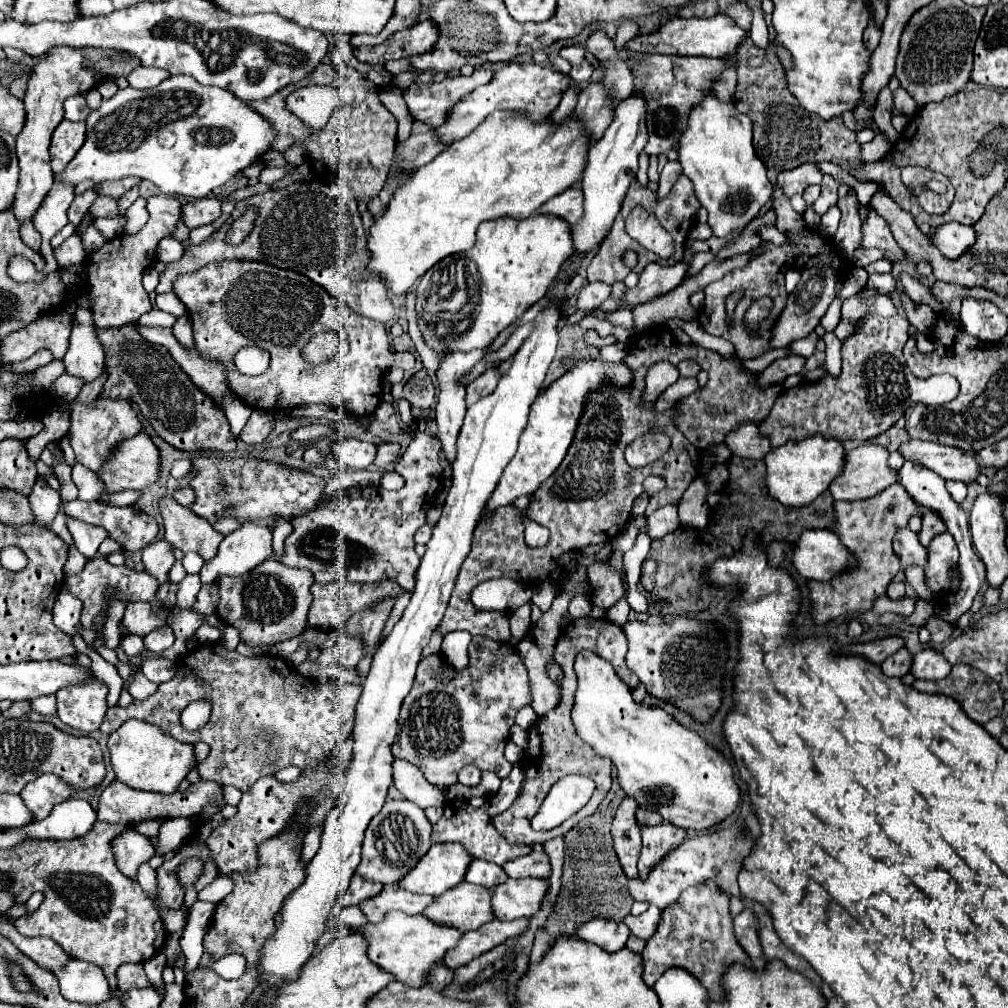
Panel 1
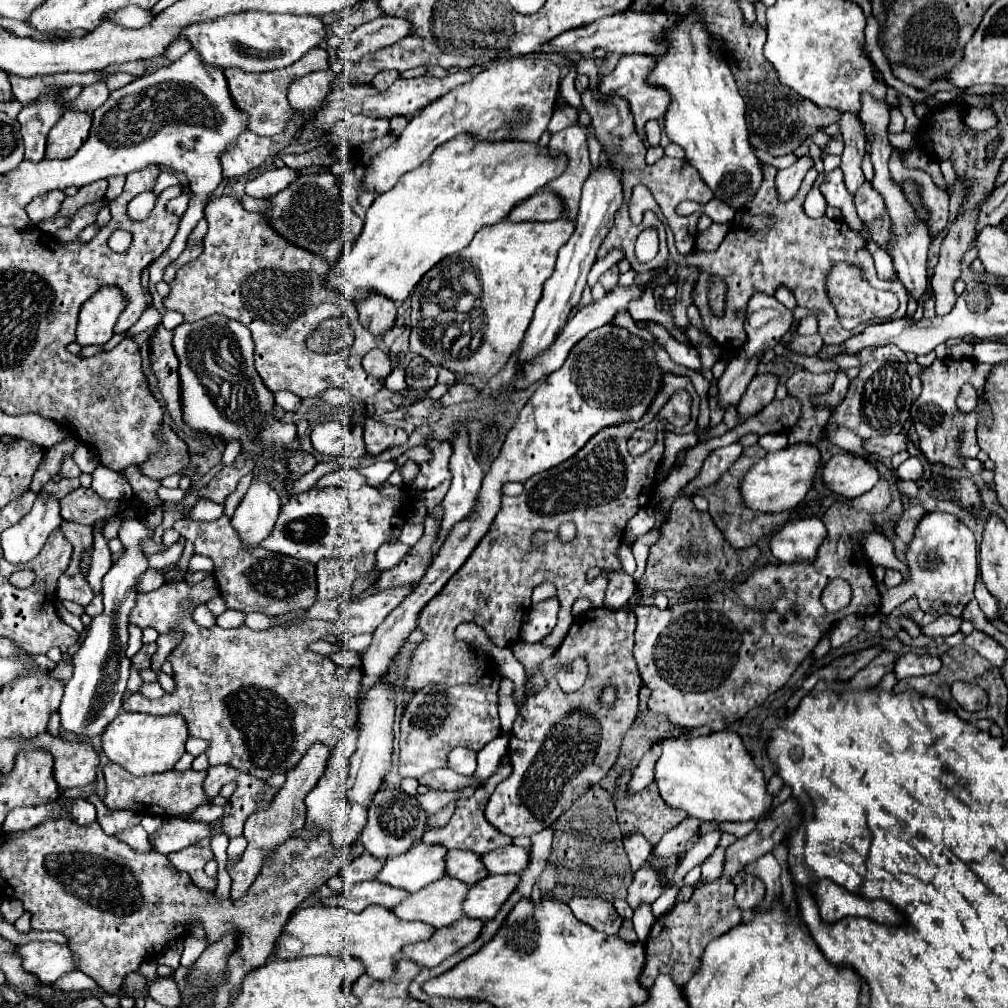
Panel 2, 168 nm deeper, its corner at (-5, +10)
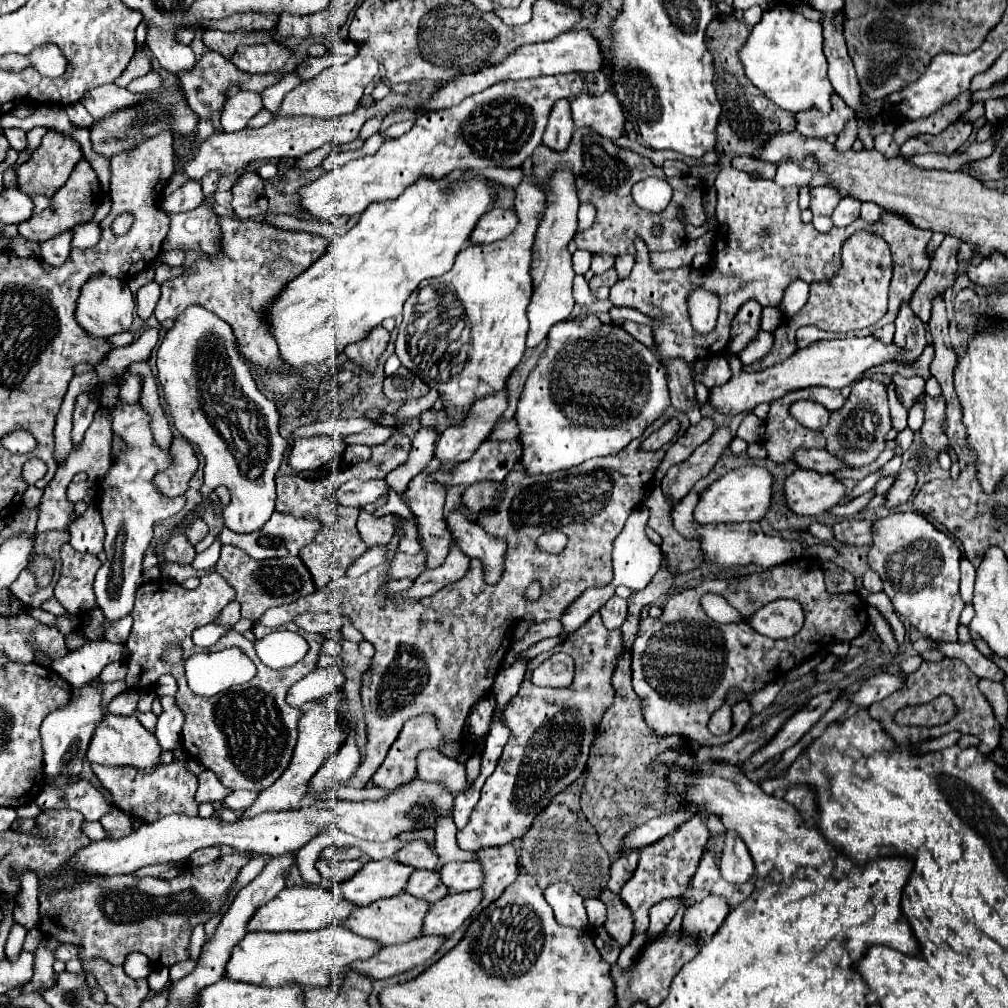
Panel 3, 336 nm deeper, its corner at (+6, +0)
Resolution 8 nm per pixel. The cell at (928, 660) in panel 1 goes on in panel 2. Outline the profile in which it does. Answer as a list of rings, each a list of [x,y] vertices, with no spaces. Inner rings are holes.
[[[901,655],[895,663],[895,677],[905,679],[905,677],[915,677],[915,675],[931,675],[939,671],[939,657],[929,657],[929,655]]]

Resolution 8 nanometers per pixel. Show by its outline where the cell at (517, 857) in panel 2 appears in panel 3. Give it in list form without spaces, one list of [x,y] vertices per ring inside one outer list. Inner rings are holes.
[[[480,861],[470,863],[446,863],[440,869],[442,883],[450,887],[450,893],[480,889],[484,885],[484,869],[480,869]]]

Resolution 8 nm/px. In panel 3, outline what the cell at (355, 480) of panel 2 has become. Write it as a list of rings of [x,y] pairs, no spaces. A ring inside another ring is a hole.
[[[352,479],[348,483],[344,483],[338,491],[336,491],[336,499],[340,505],[348,505],[348,507],[364,507],[374,503],[380,495],[384,495],[388,491],[386,481],[384,479],[372,479],[372,481],[360,481],[360,479]]]

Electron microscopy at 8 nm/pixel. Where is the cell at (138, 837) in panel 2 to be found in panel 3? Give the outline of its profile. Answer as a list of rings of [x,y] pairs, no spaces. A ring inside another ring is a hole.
[[[112,807],[112,813],[108,813],[106,817],[100,819],[104,831],[108,833],[106,839],[116,839],[116,837],[126,837],[132,831],[132,819],[122,813],[120,809]]]

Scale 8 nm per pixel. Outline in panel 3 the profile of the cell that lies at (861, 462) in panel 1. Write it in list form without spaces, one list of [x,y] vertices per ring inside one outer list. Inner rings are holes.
[[[798,469],[794,471],[784,485],[786,491],[786,505],[798,513],[798,515],[820,515],[826,513],[828,509],[832,509],[834,505],[838,505],[844,497],[846,497],[846,487],[840,479],[836,479],[830,473],[816,473],[812,469]]]

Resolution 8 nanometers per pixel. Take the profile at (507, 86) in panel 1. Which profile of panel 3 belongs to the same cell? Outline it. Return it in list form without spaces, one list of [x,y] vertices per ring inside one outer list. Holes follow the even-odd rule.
[[[581,73],[556,77],[536,77],[520,81],[502,81],[476,95],[466,97],[450,109],[422,113],[414,127],[402,137],[388,139],[374,153],[354,159],[338,171],[324,173],[298,193],[302,205],[314,217],[332,219],[338,215],[360,215],[374,201],[396,199],[420,175],[440,179],[452,169],[518,167],[542,143],[542,133],[552,105],[562,97],[576,97],[582,92]]]

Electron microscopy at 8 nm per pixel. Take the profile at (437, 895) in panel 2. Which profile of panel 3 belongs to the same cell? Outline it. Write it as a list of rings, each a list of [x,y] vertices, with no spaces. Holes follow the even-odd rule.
[[[400,893],[396,897],[390,899],[380,899],[374,901],[372,905],[360,907],[356,909],[346,921],[344,927],[352,929],[354,933],[362,935],[362,937],[370,937],[376,939],[382,945],[396,945],[396,943],[408,943],[412,939],[422,937],[420,933],[420,925],[424,925],[424,913],[428,913],[430,903],[420,901],[418,897],[412,897],[410,893]]]

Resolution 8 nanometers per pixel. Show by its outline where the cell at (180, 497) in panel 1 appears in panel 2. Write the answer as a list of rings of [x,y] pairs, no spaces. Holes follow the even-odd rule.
[[[201,497],[201,499],[195,503],[195,507],[189,511],[187,519],[191,519],[191,521],[215,521],[215,519],[219,519],[221,515],[223,515],[223,505],[217,505],[217,503],[213,503],[213,501]]]

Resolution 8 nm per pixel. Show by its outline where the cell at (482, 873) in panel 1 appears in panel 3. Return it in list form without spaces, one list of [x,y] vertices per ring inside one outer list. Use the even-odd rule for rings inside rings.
[[[418,869],[410,875],[408,879],[408,893],[426,899],[426,901],[440,901],[448,895],[448,889],[444,889],[444,885],[440,885],[440,873],[438,871],[426,871],[426,869]]]

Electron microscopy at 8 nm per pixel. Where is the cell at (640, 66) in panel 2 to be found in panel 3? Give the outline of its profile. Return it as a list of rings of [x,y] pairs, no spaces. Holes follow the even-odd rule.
[[[606,89],[602,95],[580,93],[572,101],[572,119],[576,127],[592,127],[598,135],[606,139],[620,137],[624,133],[626,113],[616,97],[614,89]]]

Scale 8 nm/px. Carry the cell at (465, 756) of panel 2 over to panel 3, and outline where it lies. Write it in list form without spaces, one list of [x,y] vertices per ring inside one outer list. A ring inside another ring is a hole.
[[[422,751],[418,755],[418,777],[422,781],[444,785],[444,789],[448,789],[452,795],[466,787],[464,765],[442,755],[440,751]]]

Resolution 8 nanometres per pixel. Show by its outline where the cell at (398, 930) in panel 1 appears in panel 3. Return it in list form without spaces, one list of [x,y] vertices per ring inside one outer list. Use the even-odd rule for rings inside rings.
[[[328,925],[308,933],[246,933],[232,951],[226,977],[270,987],[292,981],[300,985],[326,985],[326,979],[336,977],[336,985],[340,985],[354,961],[376,955],[380,947],[378,941],[368,941],[368,937],[360,937],[342,925]]]

